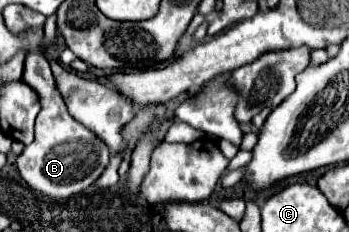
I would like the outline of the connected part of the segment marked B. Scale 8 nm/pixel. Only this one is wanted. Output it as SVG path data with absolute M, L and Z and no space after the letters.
M32 52L26 56L22 80L26 80L26 84L38 92L42 110L36 118L36 140L16 158L18 172L26 184L30 184L30 188L50 198L70 198L72 194L88 188L98 180L102 170L108 166L110 150L90 130L82 128L82 124L70 116L50 72L50 64L42 54Z

